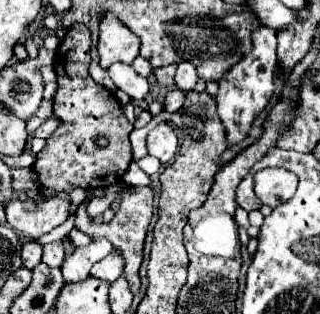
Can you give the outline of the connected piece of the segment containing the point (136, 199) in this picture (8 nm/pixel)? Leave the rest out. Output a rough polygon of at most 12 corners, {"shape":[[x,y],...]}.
{"shape":[[130,186],[114,202],[112,222],[94,222],[86,206],[74,228],[104,236],[124,258],[132,294],[152,220],[152,190]]}

